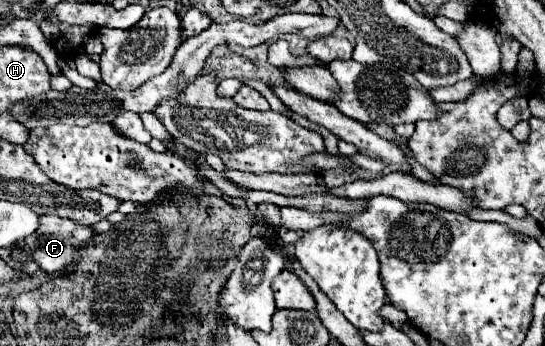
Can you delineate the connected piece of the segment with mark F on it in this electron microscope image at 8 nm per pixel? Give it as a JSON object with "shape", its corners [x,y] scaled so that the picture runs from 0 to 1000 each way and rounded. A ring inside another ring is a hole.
{"shape":[[[75,624],[72,659],[50,688],[61,751],[79,786],[97,792],[138,763],[145,717],[174,682],[167,653],[149,653],[108,624]]]}

